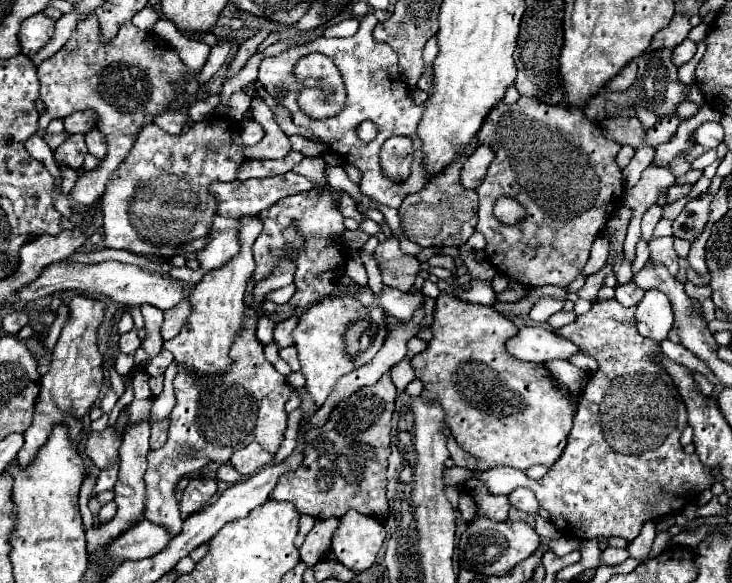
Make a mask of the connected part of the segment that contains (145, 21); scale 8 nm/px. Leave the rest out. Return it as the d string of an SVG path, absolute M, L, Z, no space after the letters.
M145 7L145 9L141 9L137 15L133 15L131 23L133 23L133 25L137 25L139 29L143 29L143 31L151 31L157 19L159 19L159 17L157 17L157 13L155 13L151 7Z

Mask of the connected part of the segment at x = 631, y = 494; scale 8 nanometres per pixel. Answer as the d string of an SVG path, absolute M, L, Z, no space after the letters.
M617 299L595 301L591 311L577 317L573 323L555 329L557 335L575 343L583 353L591 355L599 369L591 373L581 399L577 403L577 413L573 417L573 429L567 437L567 447L563 455L551 465L549 473L541 479L529 479L523 471L511 467L493 467L487 471L473 473L463 467L453 467L445 471L445 485L461 485L465 481L481 481L493 495L509 495L517 487L527 487L535 493L539 505L549 511L551 523L571 539L595 539L597 535L621 537L631 543L645 521L653 521L667 513L680 511L687 503L689 489L709 489L713 485L711 469L705 467L696 453L683 451L679 437L687 425L685 403L671 379L655 359L661 357L661 347L655 339L645 339L637 331L635 307L623 307Z

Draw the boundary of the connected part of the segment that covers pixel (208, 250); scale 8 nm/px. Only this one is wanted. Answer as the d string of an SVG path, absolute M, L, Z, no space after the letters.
M215 215L213 227L211 227L211 241L197 253L199 259L199 269L173 269L171 277L181 279L185 283L199 283L205 273L223 267L223 263L229 263L241 249L239 243L239 229L241 229L241 219L235 217L221 217Z

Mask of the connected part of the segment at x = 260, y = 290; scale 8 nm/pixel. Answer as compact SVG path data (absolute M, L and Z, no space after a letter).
M289 261L279 263L277 269L265 281L261 281L261 283L255 285L255 289L253 289L255 299L257 301L263 301L265 293L269 293L273 289L279 289L279 287L285 287L285 285L291 285L293 283L293 273L295 273L293 263L289 263Z

